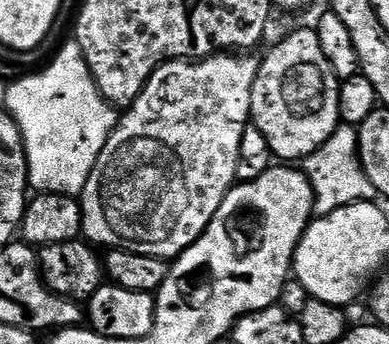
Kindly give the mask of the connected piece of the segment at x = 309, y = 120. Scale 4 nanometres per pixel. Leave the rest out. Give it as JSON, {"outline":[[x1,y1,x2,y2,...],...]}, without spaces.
{"outline":[[314,28,295,29,259,62,251,92,251,121,265,135,272,154,283,163,299,163,323,146,339,128,341,79,329,67]]}

